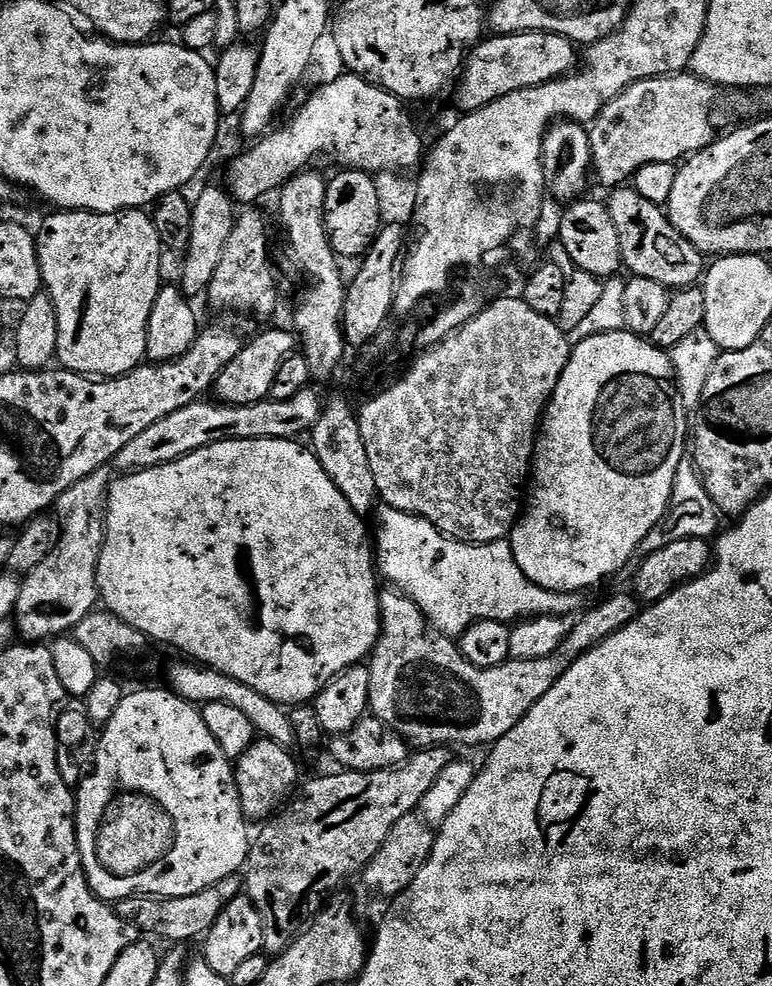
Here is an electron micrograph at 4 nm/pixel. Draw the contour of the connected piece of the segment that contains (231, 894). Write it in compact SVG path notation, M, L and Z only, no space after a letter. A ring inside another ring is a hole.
M239 875L222 878L222 882L214 882L206 890L198 894L190 894L182 898L165 898L162 896L131 896L125 900L115 901L114 907L120 919L127 920L133 928L149 932L152 936L161 936L164 940L196 940L208 935L218 922L218 914L234 902L242 894L242 880Z

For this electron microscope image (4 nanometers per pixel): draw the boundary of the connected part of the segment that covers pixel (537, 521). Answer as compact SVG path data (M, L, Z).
M623 330L614 333L602 333L590 337L581 344L575 345L572 357L568 360L566 370L554 390L552 400L542 417L536 438L536 453L532 456L530 473L530 495L526 507L510 533L510 543L522 574L538 586L551 592L579 592L592 588L603 580L611 578L628 564L628 559L643 545L646 534L661 520L672 503L672 491L678 474L678 466L686 458L684 447L690 444L690 412L687 412L684 393L676 381L676 367L672 364L671 355L663 348L657 348L651 339L635 336L633 332Z

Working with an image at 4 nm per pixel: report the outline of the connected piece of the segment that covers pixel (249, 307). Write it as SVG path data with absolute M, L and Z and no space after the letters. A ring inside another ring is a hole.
M248 206L236 217L234 234L230 234L229 240L226 241L226 254L222 254L222 263L218 266L218 270L214 270L214 278L208 287L207 296L213 309L221 308L224 312L249 312L252 316L272 316L276 312L276 303L279 302L280 296L276 293L276 268L272 265L272 240L268 237L268 220L259 212L260 210L259 207Z

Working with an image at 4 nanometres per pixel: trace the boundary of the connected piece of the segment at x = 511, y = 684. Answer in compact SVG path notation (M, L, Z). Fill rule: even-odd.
M384 590L380 593L380 610L382 613L382 629L380 632L380 641L376 644L376 651L370 657L370 667L372 670L372 702L370 705L370 712L375 719L383 722L385 729L399 733L408 741L409 745L415 746L417 749L423 750L425 748L446 748L449 750L455 749L455 744L461 744L464 748L476 748L479 744L491 746L500 740L506 734L510 734L510 730L514 730L514 726L518 726L518 722L522 722L522 718L526 718L526 714L536 705L542 697L559 678L580 656L585 656L592 648L597 648L602 641L610 638L618 630L622 630L631 620L636 619L640 615L642 608L638 603L635 595L620 592L617 596L612 596L609 600L604 601L602 604L596 604L588 613L585 611L579 617L580 621L576 625L567 629L567 636L561 643L556 652L550 654L548 657L538 658L537 660L517 660L509 658L502 666L494 666L493 668L479 668L474 666L467 660L463 654L460 653L460 645L453 637L443 636L428 619L422 614L422 610L410 599L399 590Z

